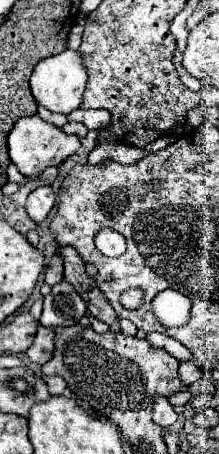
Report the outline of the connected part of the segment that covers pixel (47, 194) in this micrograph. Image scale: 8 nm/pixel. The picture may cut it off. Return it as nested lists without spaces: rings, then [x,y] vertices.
[[[39,186],[37,190],[33,190],[27,196],[25,210],[39,224],[39,222],[45,220],[45,216],[53,208],[53,204],[55,204],[55,192],[53,192],[53,188],[51,186]]]

